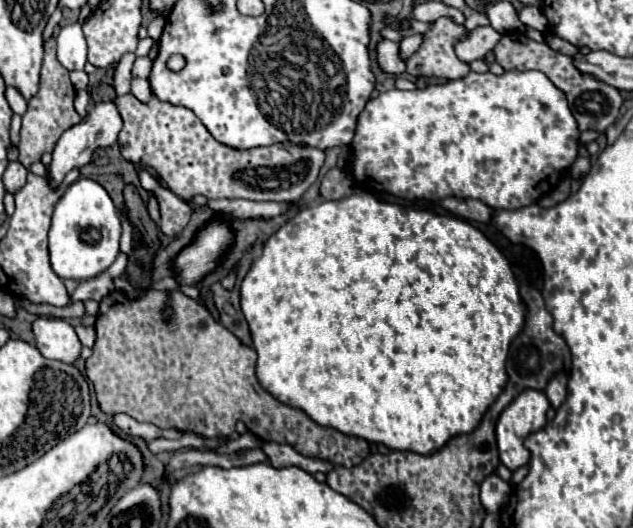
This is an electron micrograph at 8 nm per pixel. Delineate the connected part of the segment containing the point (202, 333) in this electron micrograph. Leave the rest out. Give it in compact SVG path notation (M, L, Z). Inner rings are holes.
M149 290L145 296L129 300L121 292L111 292L99 304L95 322L97 342L93 356L87 358L87 378L95 386L99 406L107 414L129 414L137 422L151 422L159 428L175 428L181 432L195 432L203 438L227 438L235 432L239 420L245 422L251 434L261 440L273 440L279 444L291 444L299 454L329 460L335 466L357 466L369 456L369 442L357 436L347 436L333 428L315 424L303 410L287 406L261 388L255 376L257 352L245 346L225 326L213 320L209 310L189 296L177 292L173 296L173 324L161 324L161 304L165 304L165 292Z

